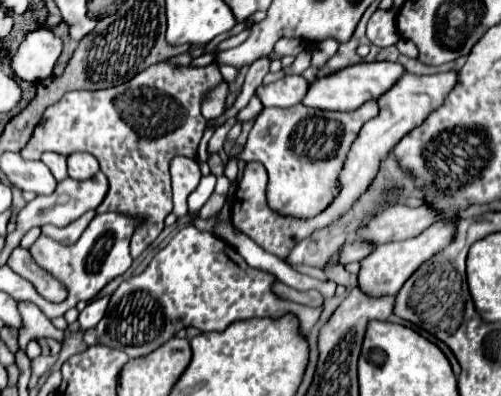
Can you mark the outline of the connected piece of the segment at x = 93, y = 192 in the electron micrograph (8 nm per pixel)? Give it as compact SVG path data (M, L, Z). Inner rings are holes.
M96 173L94 177L86 179L86 181L74 181L74 179L64 179L58 183L56 191L48 197L36 197L34 201L30 201L16 217L16 233L20 233L20 239L32 229L32 227L44 227L44 225L56 225L56 227L66 227L72 221L76 221L82 213L96 209L104 195L108 191L108 181L104 177L104 173Z

